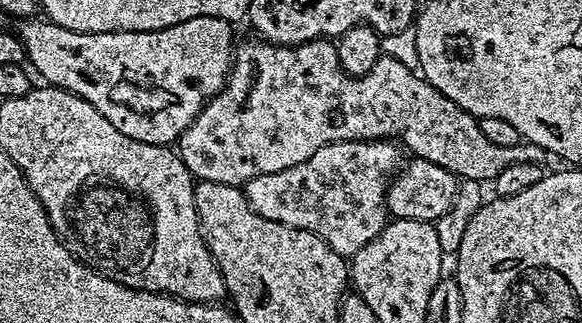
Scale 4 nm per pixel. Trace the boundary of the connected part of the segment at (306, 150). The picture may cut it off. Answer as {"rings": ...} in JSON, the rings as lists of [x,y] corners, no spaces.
{"rings":[[[316,38],[313,42],[304,42],[301,46],[272,46],[270,42],[264,40],[252,41],[245,42],[242,46],[240,43],[236,47],[233,55],[233,64],[229,67],[229,79],[225,81],[225,87],[210,102],[205,104],[204,108],[198,112],[197,119],[181,133],[180,138],[175,143],[176,149],[181,155],[181,162],[189,169],[190,174],[193,175],[197,182],[218,182],[219,184],[241,188],[244,187],[245,183],[257,176],[267,176],[271,172],[283,172],[283,168],[291,168],[295,164],[303,164],[308,158],[315,156],[315,152],[319,152],[319,148],[336,142],[396,140],[406,151],[408,151],[407,149],[410,150],[410,155],[413,158],[431,160],[431,164],[439,164],[439,168],[447,168],[447,172],[451,172],[458,180],[465,179],[479,183],[492,182],[495,176],[499,176],[499,172],[503,172],[503,168],[507,168],[511,164],[523,164],[524,162],[537,164],[542,161],[540,158],[543,158],[543,151],[537,146],[522,144],[511,148],[499,148],[499,144],[491,144],[491,140],[487,140],[487,136],[483,136],[478,119],[467,113],[463,108],[459,108],[459,104],[455,104],[447,96],[443,96],[443,92],[435,89],[431,83],[425,81],[424,77],[418,76],[414,71],[408,70],[403,64],[399,64],[399,60],[381,56],[366,75],[352,78],[348,77],[340,66],[336,45],[326,38]]]}

